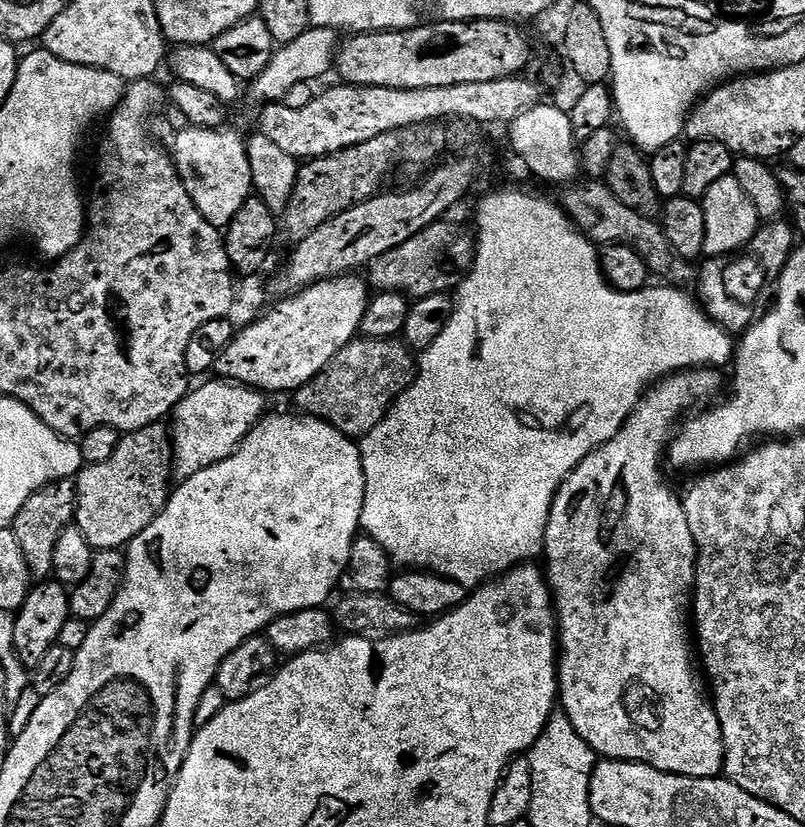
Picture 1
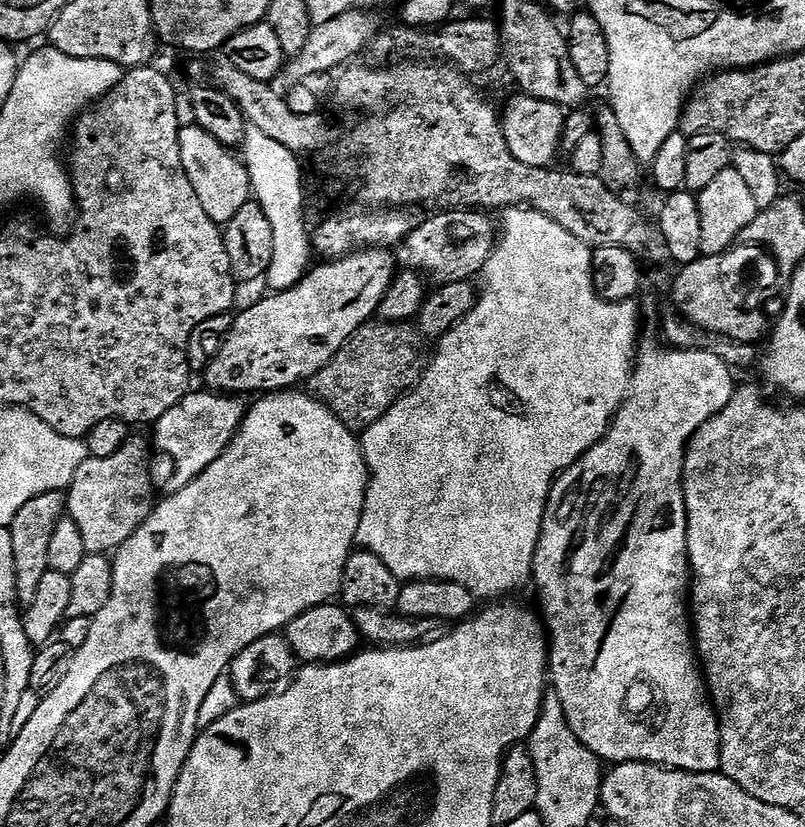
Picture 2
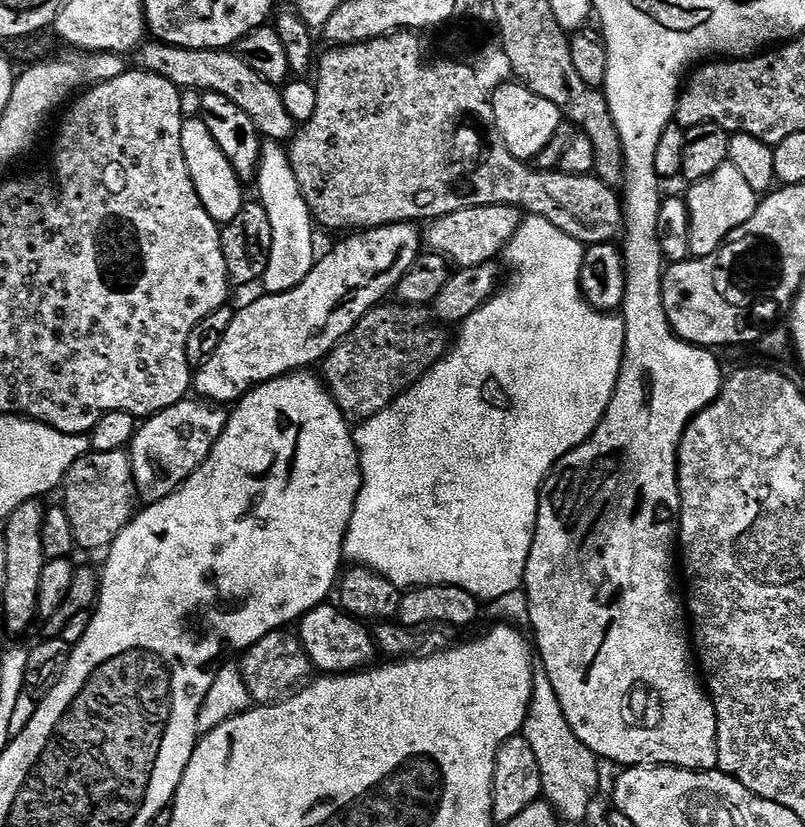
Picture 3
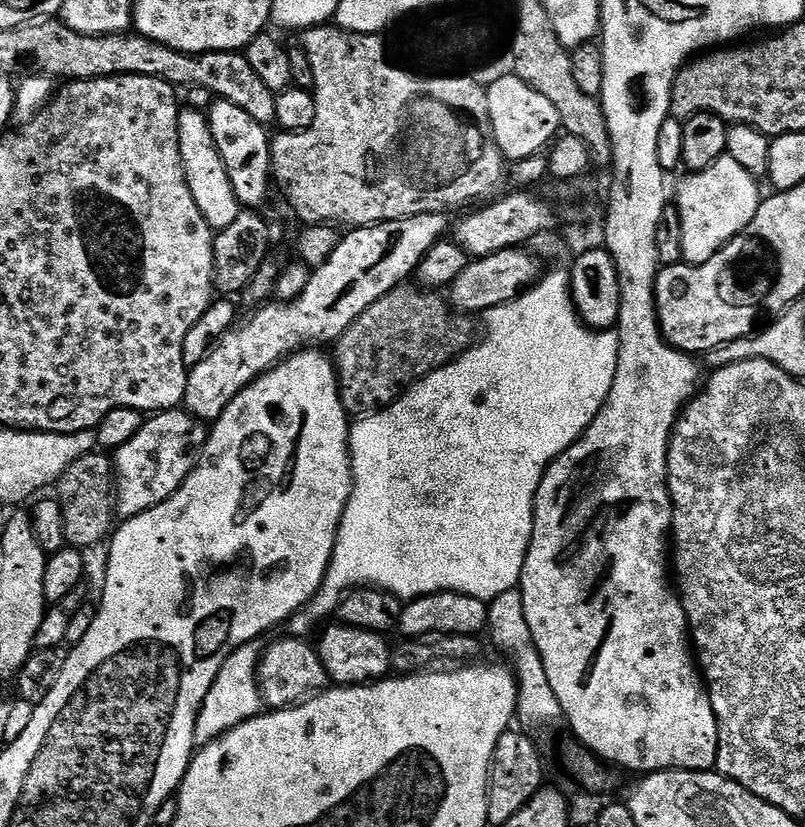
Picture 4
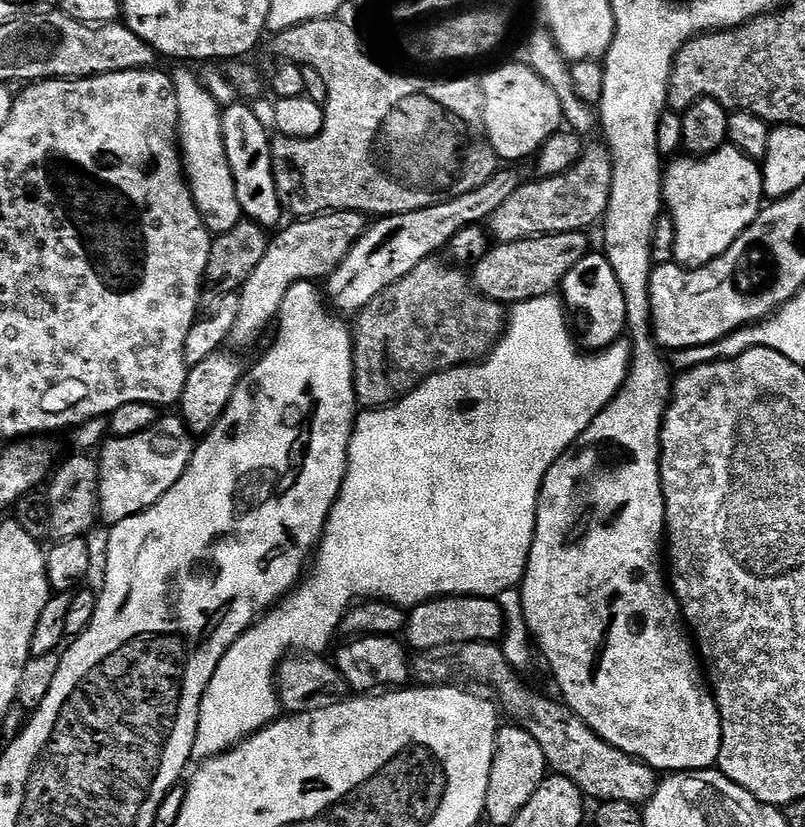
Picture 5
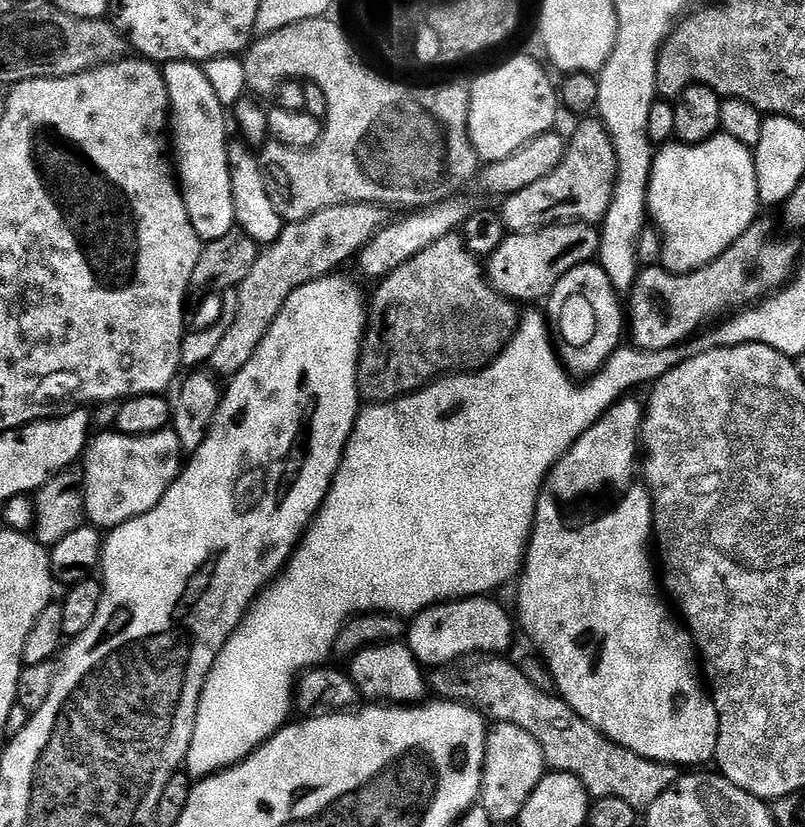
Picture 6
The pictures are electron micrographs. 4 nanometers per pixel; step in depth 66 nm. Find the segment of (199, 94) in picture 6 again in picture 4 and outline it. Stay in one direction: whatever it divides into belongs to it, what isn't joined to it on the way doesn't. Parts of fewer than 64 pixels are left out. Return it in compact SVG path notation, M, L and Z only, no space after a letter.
M187 108L181 111L179 144L183 168L192 196L211 228L222 231L236 220L242 212L242 207L232 190L228 174L226 174L221 157L215 148L207 117L202 112L194 112Z

